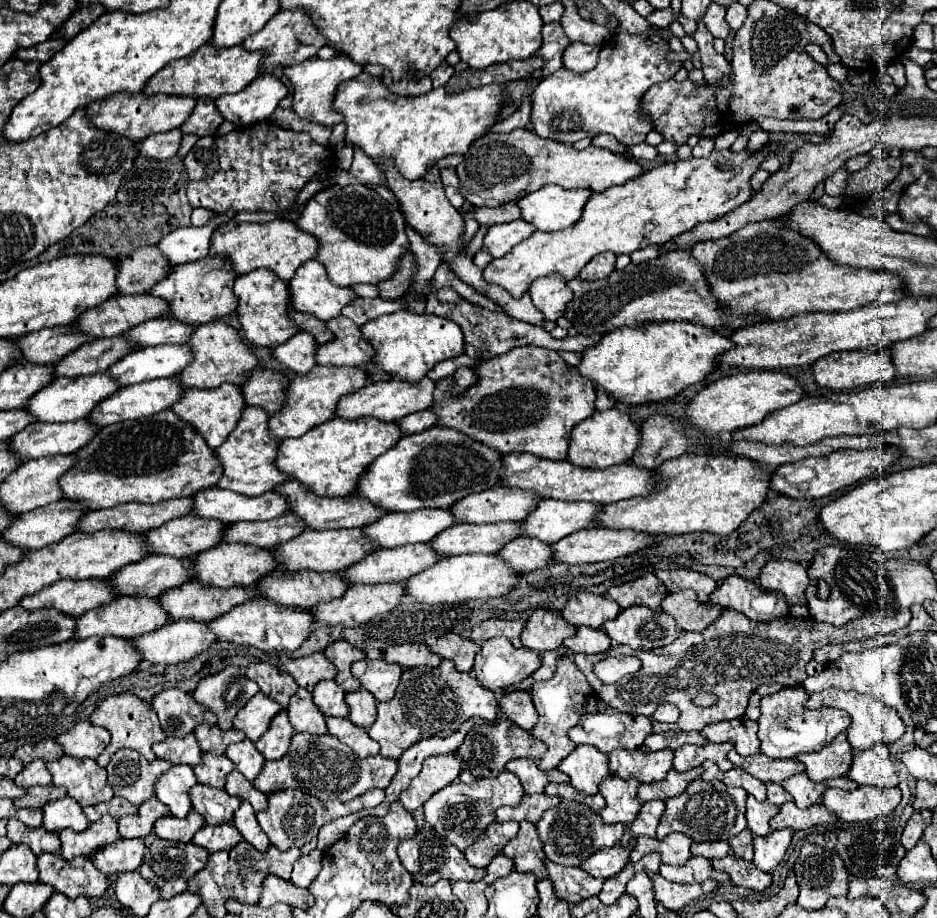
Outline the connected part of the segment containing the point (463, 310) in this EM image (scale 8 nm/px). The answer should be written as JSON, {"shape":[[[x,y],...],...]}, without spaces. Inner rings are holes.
{"shape":[[[449,287],[439,289],[435,293],[437,293],[437,305],[429,305],[427,307],[427,313],[435,313],[437,311],[437,315],[443,315],[445,319],[455,321],[461,327],[463,335],[465,335],[465,355],[469,355],[473,359],[491,359],[493,355],[507,353],[509,349],[521,347],[521,345],[537,345],[537,347],[549,347],[549,349],[555,349],[555,351],[563,349],[563,351],[577,351],[577,353],[581,353],[585,347],[589,347],[589,345],[595,343],[591,337],[585,337],[585,335],[555,339],[555,337],[551,337],[539,325],[531,325],[531,323],[525,323],[525,321],[517,321],[517,319],[511,319],[505,313],[477,307],[477,305],[465,301],[457,291],[453,291]]]}

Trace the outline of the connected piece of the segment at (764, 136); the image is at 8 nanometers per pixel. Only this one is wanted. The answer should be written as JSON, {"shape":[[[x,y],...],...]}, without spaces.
{"shape":[[[755,131],[755,133],[749,137],[747,151],[749,151],[749,153],[757,153],[759,149],[763,149],[763,145],[767,143],[767,139],[769,139],[769,133],[765,133],[765,131]]]}

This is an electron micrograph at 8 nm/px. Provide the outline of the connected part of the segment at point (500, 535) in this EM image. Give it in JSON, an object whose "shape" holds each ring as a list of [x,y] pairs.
{"shape":[[[489,523],[489,525],[453,525],[437,533],[429,547],[439,557],[463,553],[497,553],[505,543],[519,537],[519,523]]]}

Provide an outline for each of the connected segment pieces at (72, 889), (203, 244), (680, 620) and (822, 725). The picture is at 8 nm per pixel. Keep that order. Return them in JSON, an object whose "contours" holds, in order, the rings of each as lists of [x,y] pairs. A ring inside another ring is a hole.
{"contours":[[[[43,853],[37,857],[37,869],[39,869],[39,883],[51,885],[55,891],[67,895],[69,899],[75,899],[79,895],[91,899],[99,897],[107,889],[107,877],[97,871],[93,861],[89,857],[77,857],[71,861],[63,861],[57,853]]],[[[223,213],[205,227],[185,227],[171,231],[169,235],[165,235],[165,239],[161,239],[161,243],[157,243],[157,249],[163,253],[163,257],[169,261],[171,267],[189,261],[199,261],[207,257],[209,239],[215,227],[223,221],[229,221],[231,217],[233,213]]],[[[689,589],[681,593],[669,593],[663,599],[661,609],[677,621],[677,627],[681,631],[701,631],[709,627],[723,611],[713,603],[701,603]]],[[[785,687],[779,693],[761,699],[761,719],[759,719],[761,753],[765,753],[771,759],[789,759],[795,757],[797,753],[819,751],[849,727],[851,719],[847,711],[835,707],[821,707],[813,711],[805,707],[807,701],[809,693],[803,687],[789,687],[789,689]]]]}

